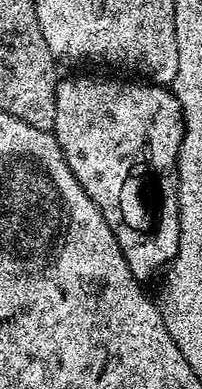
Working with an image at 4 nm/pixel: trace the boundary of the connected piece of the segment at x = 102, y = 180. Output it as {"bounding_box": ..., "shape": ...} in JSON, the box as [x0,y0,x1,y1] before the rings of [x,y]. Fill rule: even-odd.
{"bounding_box":[51,77,184,283],"shape":[[[68,77],[65,81],[64,78],[57,80],[56,114],[51,132],[70,171],[74,173],[74,179],[78,181],[82,191],[94,201],[98,211],[102,213],[102,219],[110,223],[110,231],[114,231],[114,239],[118,239],[118,247],[122,247],[122,255],[130,271],[141,283],[148,283],[156,272],[159,274],[161,270],[172,264],[180,242],[180,178],[176,176],[176,161],[180,157],[180,144],[184,138],[184,116],[182,107],[176,96],[172,94],[171,88],[151,83],[140,84],[144,85],[135,85],[132,81],[111,81],[108,77]]]}

